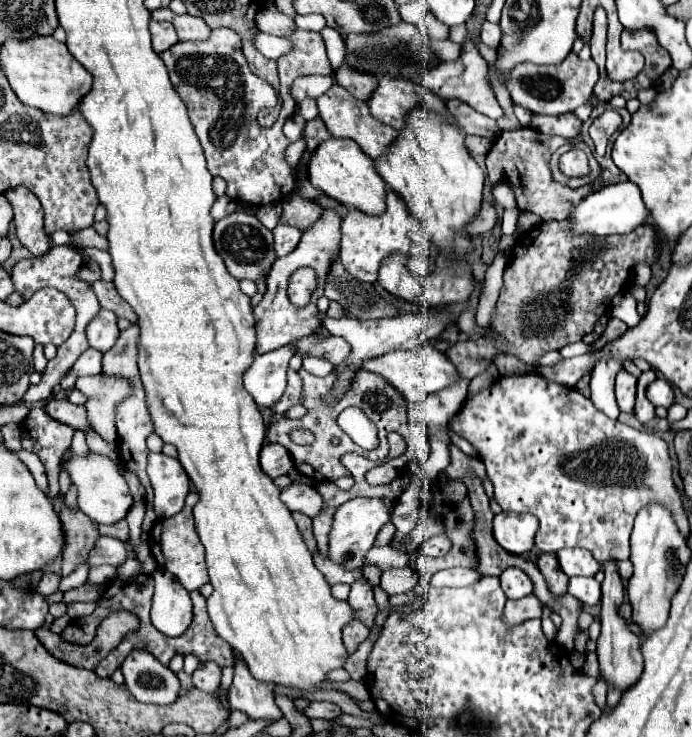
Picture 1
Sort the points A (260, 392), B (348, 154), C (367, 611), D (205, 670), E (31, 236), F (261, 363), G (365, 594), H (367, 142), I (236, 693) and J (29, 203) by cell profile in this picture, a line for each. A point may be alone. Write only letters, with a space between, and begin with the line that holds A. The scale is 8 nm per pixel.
A F
B
C G
D
E J
H
I

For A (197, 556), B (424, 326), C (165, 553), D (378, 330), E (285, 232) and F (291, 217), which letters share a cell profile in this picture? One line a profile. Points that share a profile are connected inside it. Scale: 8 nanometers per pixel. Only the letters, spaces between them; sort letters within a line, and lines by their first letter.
A C
B D
E
F

